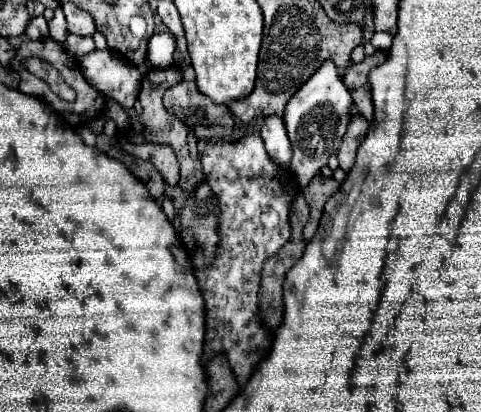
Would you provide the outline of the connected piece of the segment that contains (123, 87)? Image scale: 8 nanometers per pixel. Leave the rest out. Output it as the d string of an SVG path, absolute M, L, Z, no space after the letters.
M93 50L79 58L79 66L87 82L103 96L113 98L123 110L133 108L143 82L137 66L131 66L121 54L113 54L113 50Z

